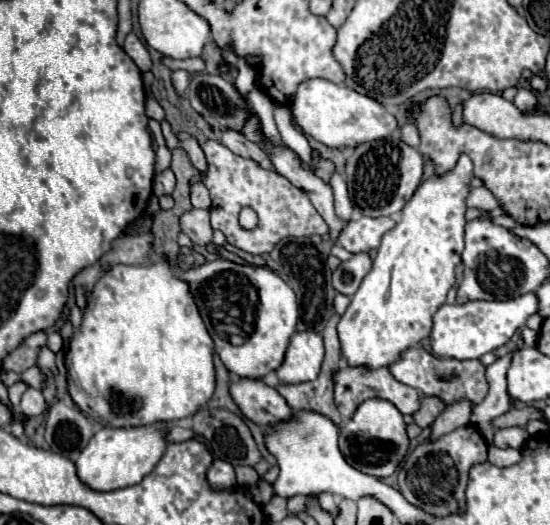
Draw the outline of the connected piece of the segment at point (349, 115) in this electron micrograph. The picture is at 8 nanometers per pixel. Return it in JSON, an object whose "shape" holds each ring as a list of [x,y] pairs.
{"shape":[[[322,78],[306,80],[298,86],[296,98],[290,102],[290,112],[292,112],[294,122],[306,134],[310,134],[314,140],[318,140],[330,148],[338,148],[338,150],[352,150],[358,144],[386,138],[398,128],[396,118],[374,98],[362,96],[362,94],[354,92],[352,88],[338,86],[338,84],[322,80]]]}

